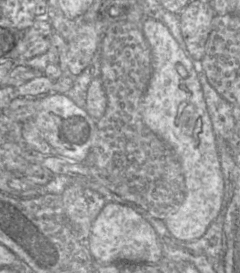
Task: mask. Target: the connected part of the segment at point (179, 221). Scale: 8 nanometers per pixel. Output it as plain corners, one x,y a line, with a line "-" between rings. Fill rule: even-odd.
145,18
141,28
152,57
152,75
141,103
142,118
178,158
185,183
183,202
163,220
176,239
194,241
204,235
218,216
223,201
224,180
215,134
193,60
161,20

